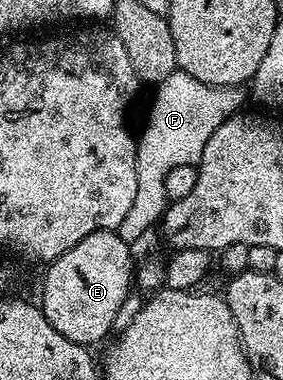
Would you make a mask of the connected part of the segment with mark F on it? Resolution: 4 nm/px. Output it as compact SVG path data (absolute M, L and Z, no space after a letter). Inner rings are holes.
M174 70L162 82L157 83L154 94L154 103L150 106L150 115L146 118L146 127L142 134L137 135L138 145L142 150L162 150L166 158L174 158L174 162L183 162L189 166L194 165L190 158L199 162L202 157L198 150L204 152L208 140L212 140L212 132L224 124L224 120L233 118L235 114L243 109L242 101L248 98L247 91L241 86L213 86L212 84L200 84L196 76L188 76L182 70Z

